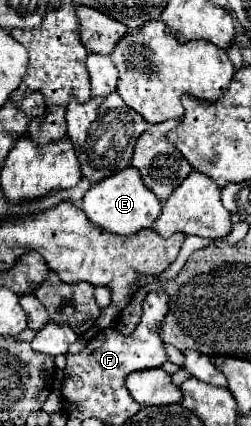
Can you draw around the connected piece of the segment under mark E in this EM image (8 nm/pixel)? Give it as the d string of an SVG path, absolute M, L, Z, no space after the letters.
M126 167L126 171L118 171L118 175L110 175L88 189L82 199L82 211L94 225L104 227L110 233L132 235L144 227L152 227L162 211L162 205L158 199L154 199L154 193L144 187L138 169Z

